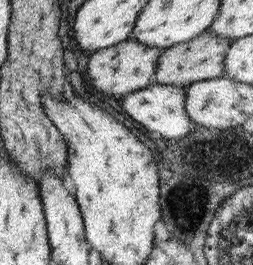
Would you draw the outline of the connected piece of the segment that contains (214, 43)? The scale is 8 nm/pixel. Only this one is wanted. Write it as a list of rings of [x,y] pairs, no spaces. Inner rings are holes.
[[[206,28],[186,42],[169,46],[163,49],[158,57],[152,83],[170,86],[180,85],[186,88],[193,82],[218,78],[223,75],[224,57],[230,44],[231,40],[216,36]]]

